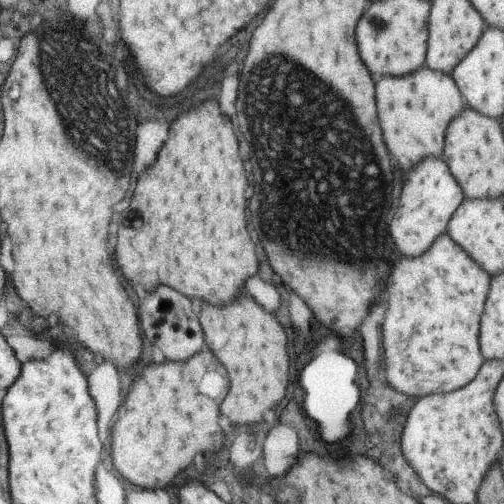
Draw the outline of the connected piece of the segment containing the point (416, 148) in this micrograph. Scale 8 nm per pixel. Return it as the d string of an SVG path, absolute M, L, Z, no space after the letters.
M426 66L404 80L396 77L378 82L378 116L382 116L382 132L386 132L386 146L402 170L413 170L420 160L429 157L442 160L446 129L465 108L464 97L451 75Z

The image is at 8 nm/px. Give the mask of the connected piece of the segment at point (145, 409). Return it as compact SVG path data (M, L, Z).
M204 343L203 350L183 363L166 361L163 364L150 362L144 374L136 378L130 394L120 410L118 422L111 428L112 458L120 476L144 490L166 488L174 478L190 468L198 454L214 454L224 444L224 432L218 424L220 402L225 402L229 394L229 373L217 356Z

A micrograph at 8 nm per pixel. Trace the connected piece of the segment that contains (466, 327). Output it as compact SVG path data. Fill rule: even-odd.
M445 233L430 247L430 252L422 255L422 260L418 260L418 257L402 258L392 268L392 280L394 284L390 286L388 310L382 324L387 382L394 384L398 392L420 399L428 395L451 393L472 383L486 361L478 348L478 328L489 293L489 273Z

